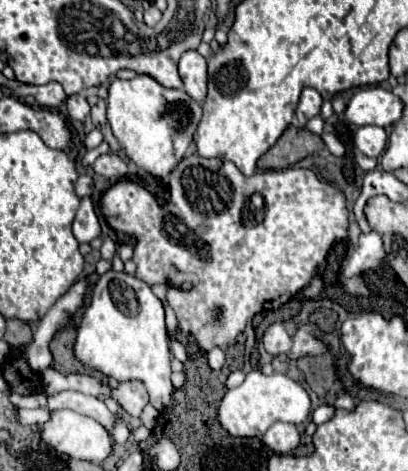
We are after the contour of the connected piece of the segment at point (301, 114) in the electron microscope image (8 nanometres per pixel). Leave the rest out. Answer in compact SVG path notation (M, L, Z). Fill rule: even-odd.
M305 87L305 89L303 89L301 99L299 99L299 105L297 105L297 111L295 111L297 121L299 121L301 127L303 127L311 117L319 115L321 103L323 103L323 99L321 99L321 95L319 95L315 89L311 89L311 87Z

